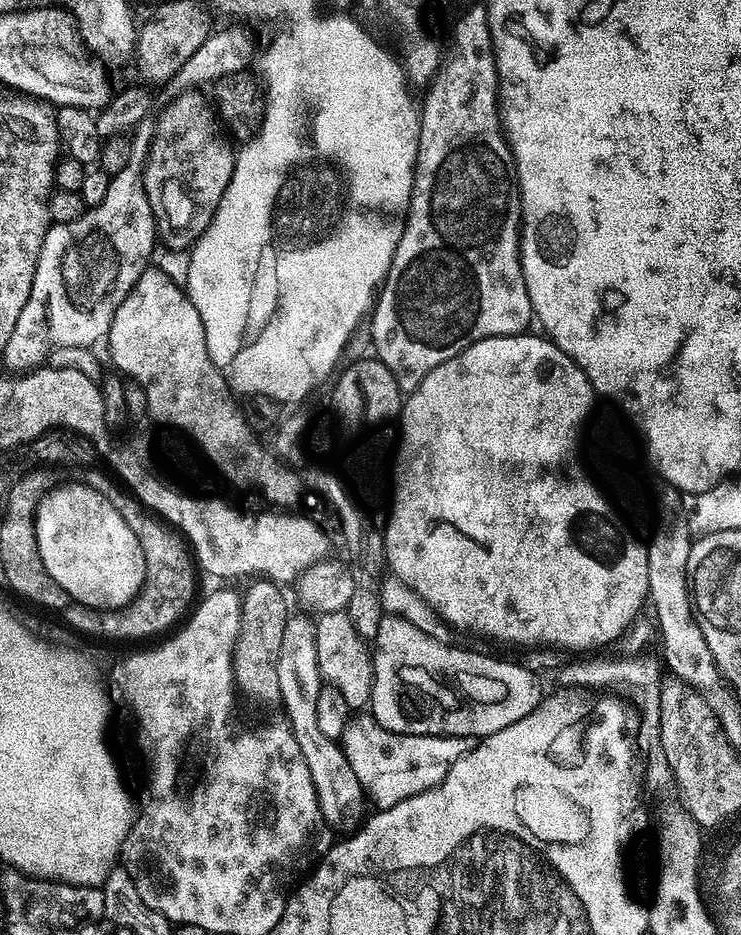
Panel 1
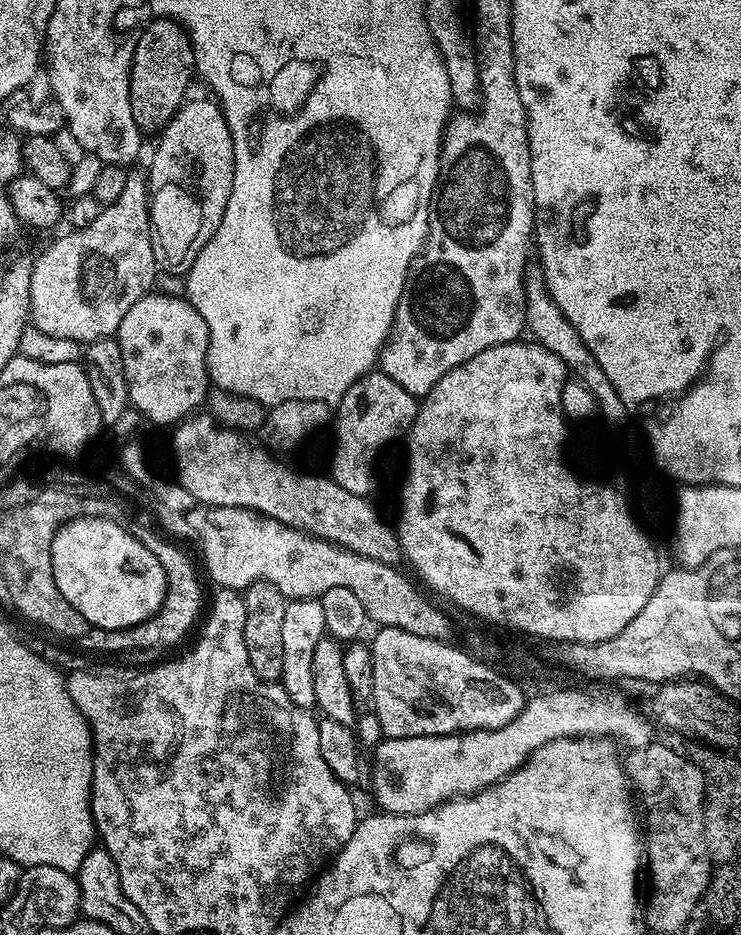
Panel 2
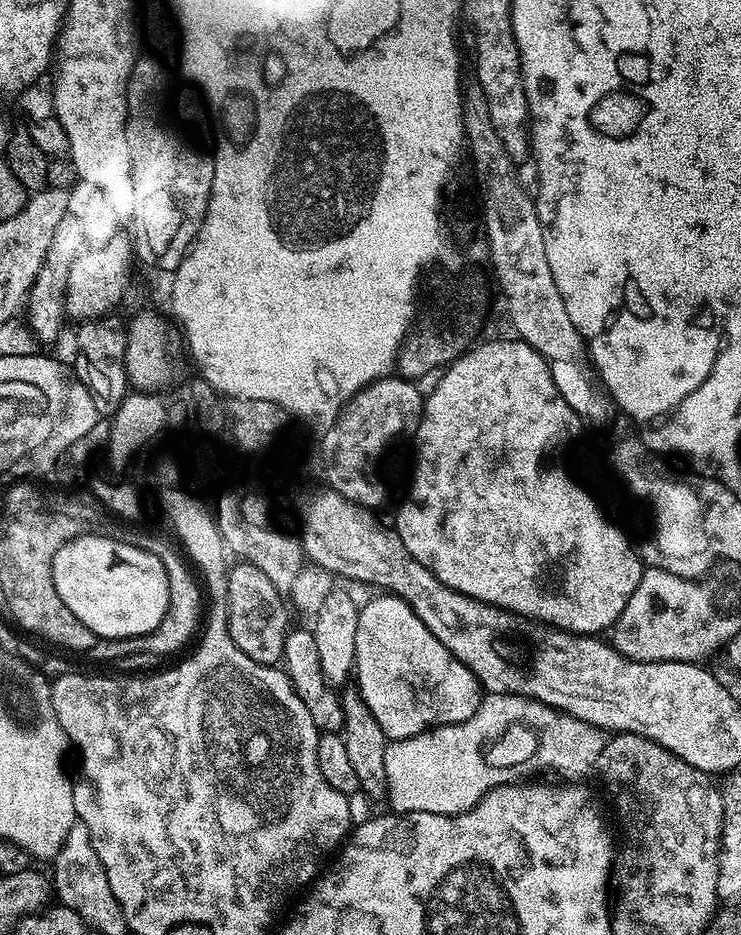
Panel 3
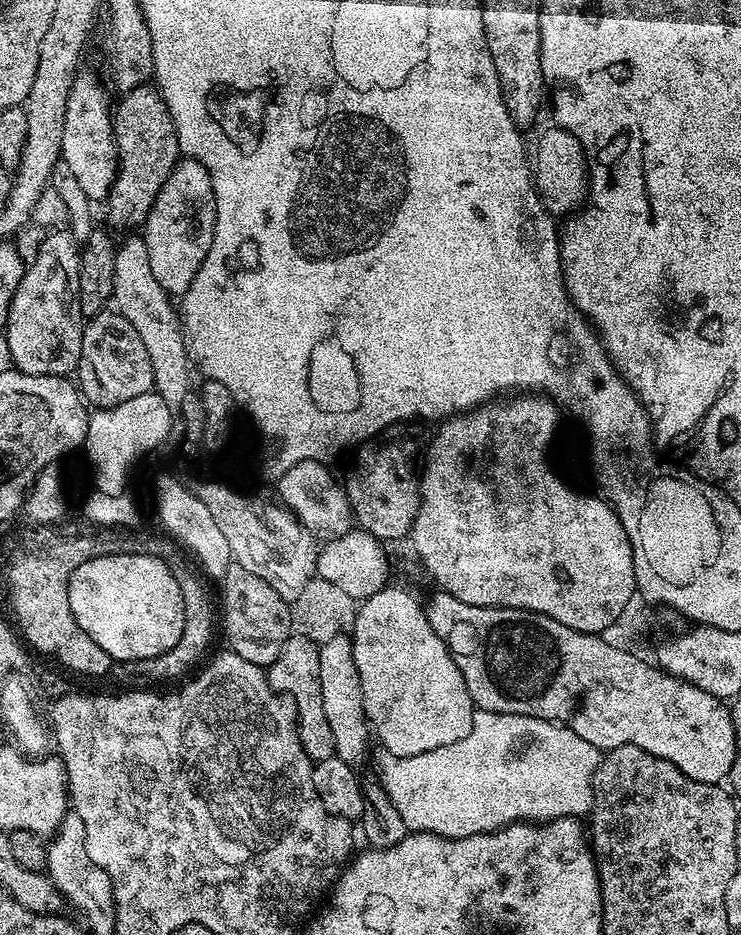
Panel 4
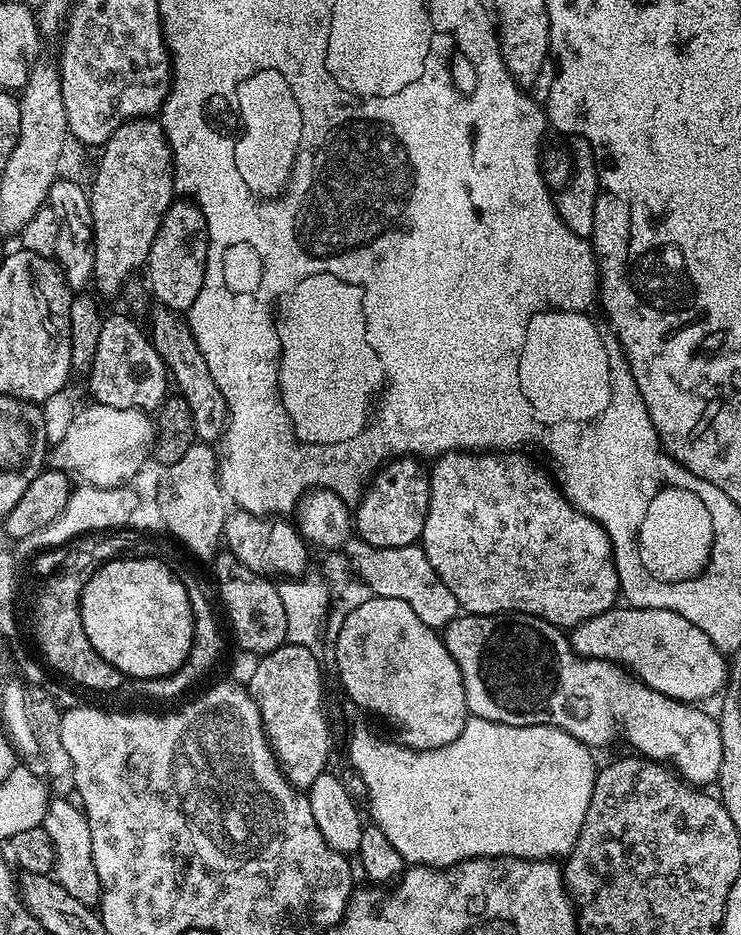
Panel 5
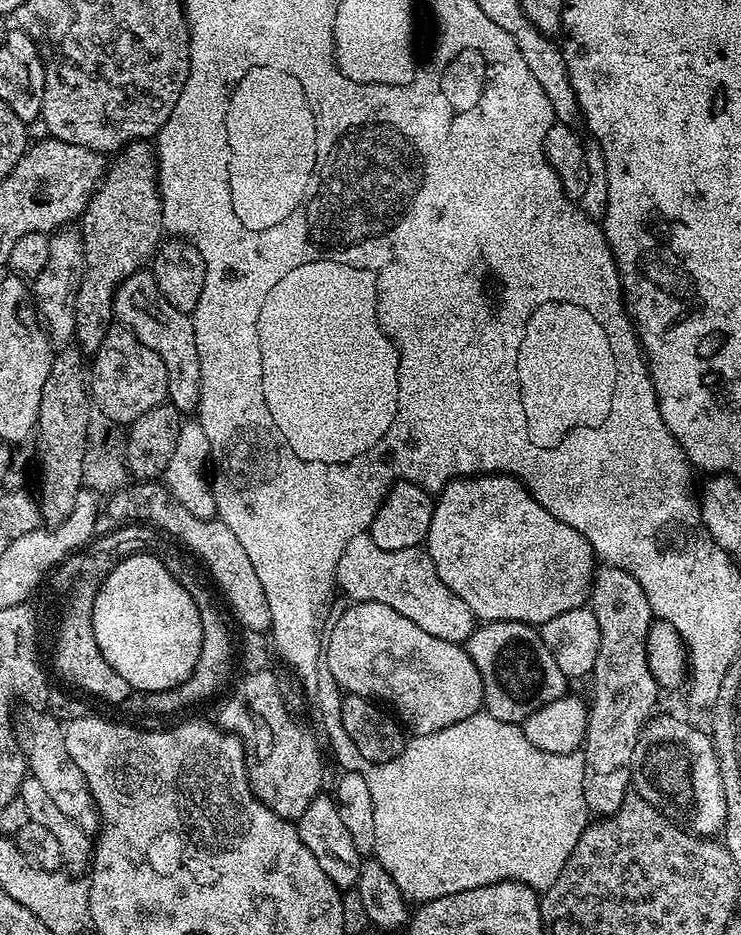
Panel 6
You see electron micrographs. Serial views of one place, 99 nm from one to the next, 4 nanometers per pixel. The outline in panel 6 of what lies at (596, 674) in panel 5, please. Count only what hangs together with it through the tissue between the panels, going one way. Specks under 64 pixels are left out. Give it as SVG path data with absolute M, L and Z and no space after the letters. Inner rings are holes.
M489 620L476 626L466 647L484 687L483 707L502 722L523 725L536 710L569 691L569 677L559 669L539 631L517 620Z

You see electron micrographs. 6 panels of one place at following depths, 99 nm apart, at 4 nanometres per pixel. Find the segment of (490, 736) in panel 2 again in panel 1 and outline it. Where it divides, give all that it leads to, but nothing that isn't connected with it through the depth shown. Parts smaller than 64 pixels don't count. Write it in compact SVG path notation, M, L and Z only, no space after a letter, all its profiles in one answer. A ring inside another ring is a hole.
M371 718L361 724L349 723L342 747L354 774L377 809L389 808L428 788L435 788L456 759L470 748L463 736L403 736L386 730Z

